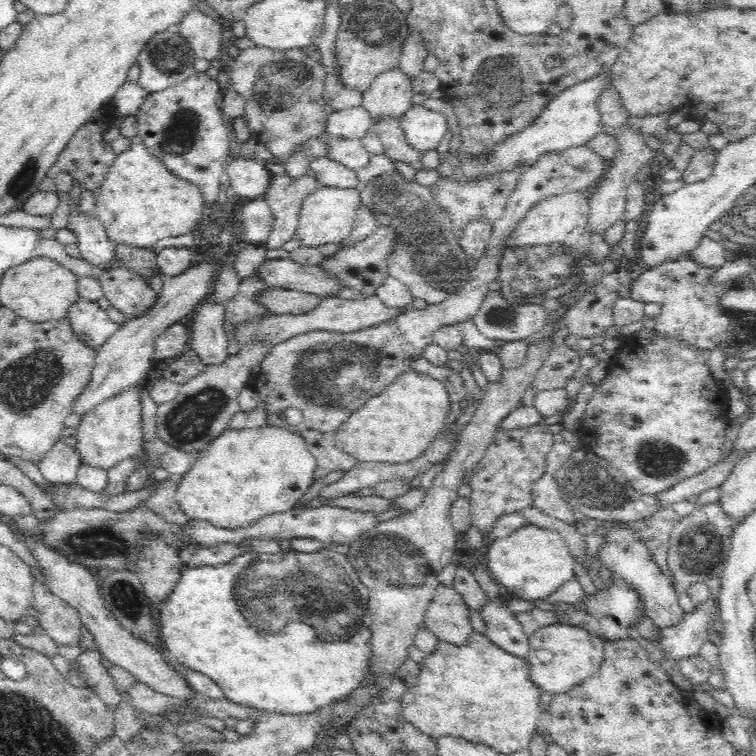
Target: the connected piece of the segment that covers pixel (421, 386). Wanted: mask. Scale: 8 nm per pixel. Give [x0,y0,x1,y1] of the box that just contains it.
[335,370,449,462]

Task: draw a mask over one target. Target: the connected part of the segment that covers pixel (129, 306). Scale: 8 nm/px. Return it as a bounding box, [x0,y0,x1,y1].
[96,263,161,319]

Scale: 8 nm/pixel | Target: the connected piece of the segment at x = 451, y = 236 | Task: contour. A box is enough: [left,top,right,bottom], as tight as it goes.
[358,170,471,304]

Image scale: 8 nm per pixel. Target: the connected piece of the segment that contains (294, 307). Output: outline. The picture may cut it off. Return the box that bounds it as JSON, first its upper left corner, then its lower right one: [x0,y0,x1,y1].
[259,287,323,316]

